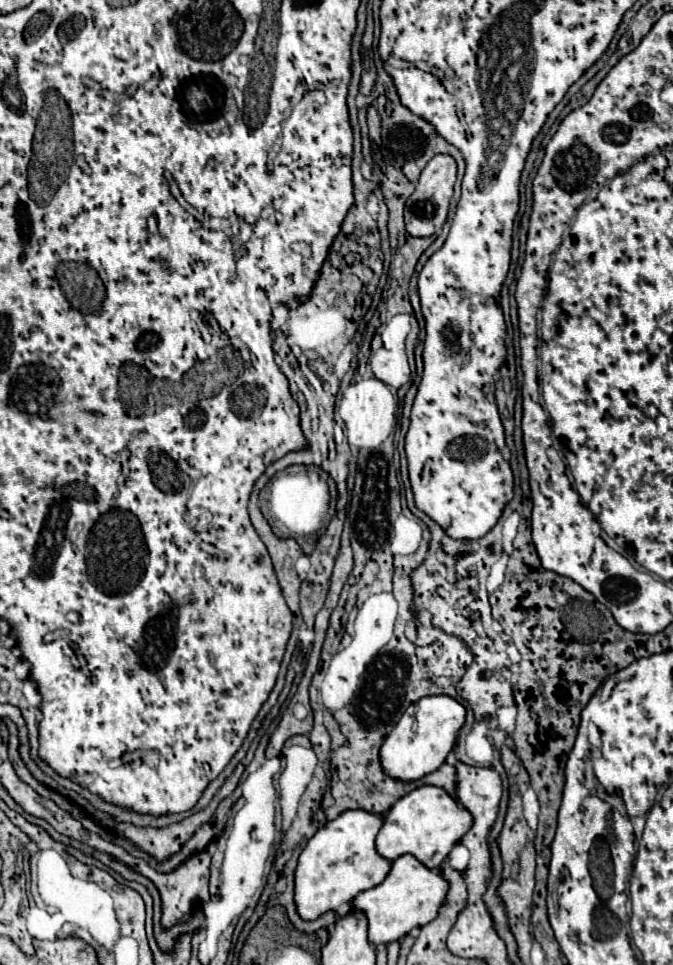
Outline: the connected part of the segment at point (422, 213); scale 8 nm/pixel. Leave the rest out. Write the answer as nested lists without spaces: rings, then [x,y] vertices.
[[[436,155],[420,173],[420,181],[416,191],[408,197],[404,209],[404,223],[406,231],[414,237],[430,237],[442,231],[442,225],[448,215],[448,205],[452,199],[452,187],[456,181],[456,163],[450,155]]]

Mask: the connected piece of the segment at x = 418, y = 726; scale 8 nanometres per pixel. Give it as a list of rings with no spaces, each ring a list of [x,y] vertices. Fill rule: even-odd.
[[[448,695],[422,697],[412,703],[382,743],[380,765],[384,773],[388,773],[388,777],[396,777],[398,781],[416,781],[436,771],[452,751],[458,731],[464,725],[464,717],[466,709]]]

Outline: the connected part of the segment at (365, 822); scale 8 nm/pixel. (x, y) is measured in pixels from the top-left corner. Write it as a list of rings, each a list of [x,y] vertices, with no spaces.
[[[362,809],[344,811],[318,829],[306,843],[294,871],[294,903],[304,921],[314,921],[326,911],[340,911],[340,907],[348,905],[360,891],[372,889],[386,879],[392,863],[380,857],[374,847],[380,827],[380,815]]]

